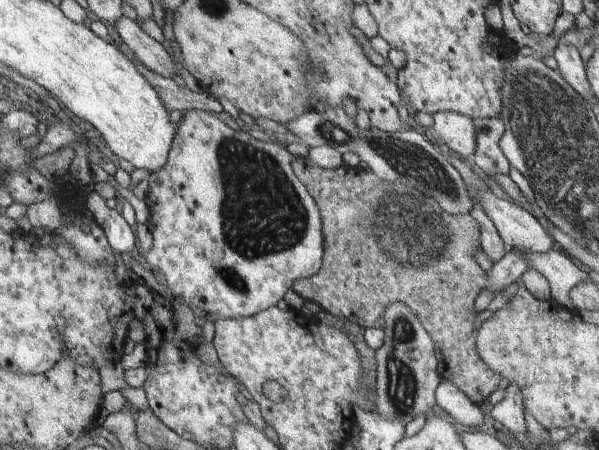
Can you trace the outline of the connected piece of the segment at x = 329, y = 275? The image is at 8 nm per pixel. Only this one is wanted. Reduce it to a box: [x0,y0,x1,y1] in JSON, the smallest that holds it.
[292,156,501,406]

